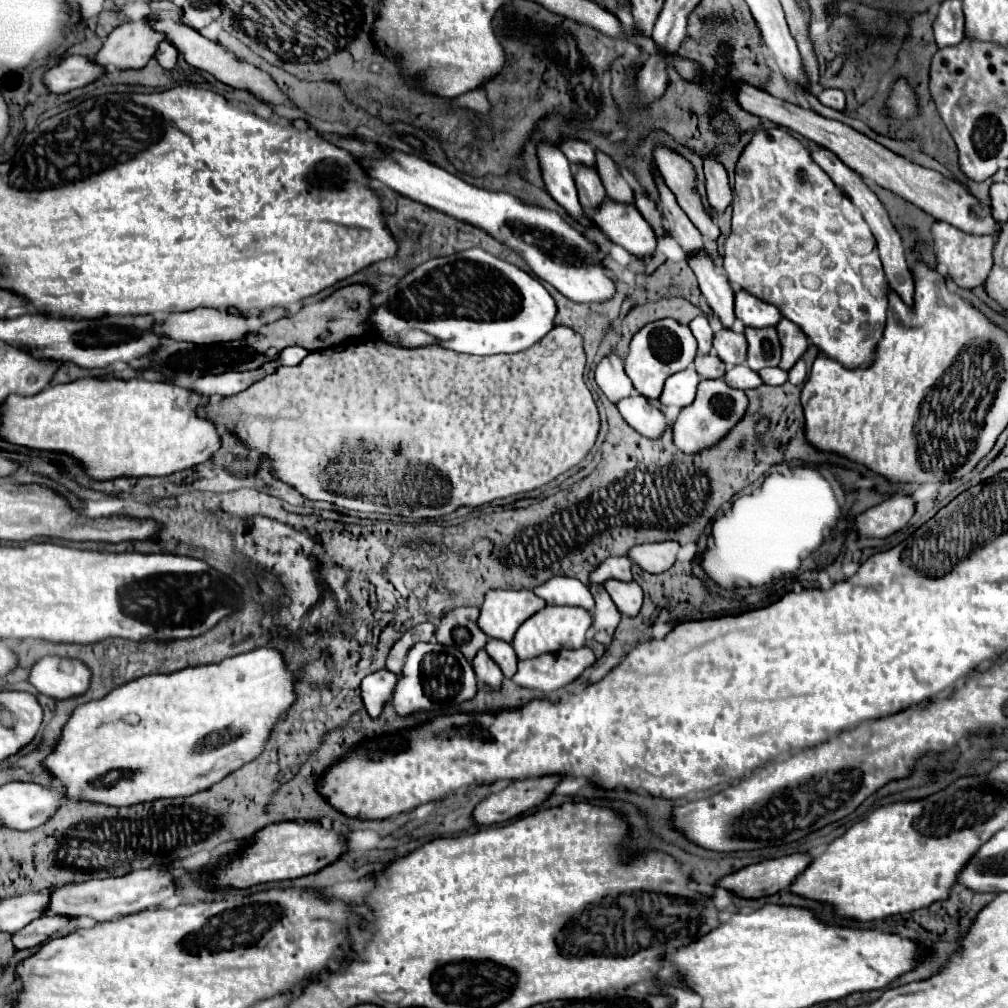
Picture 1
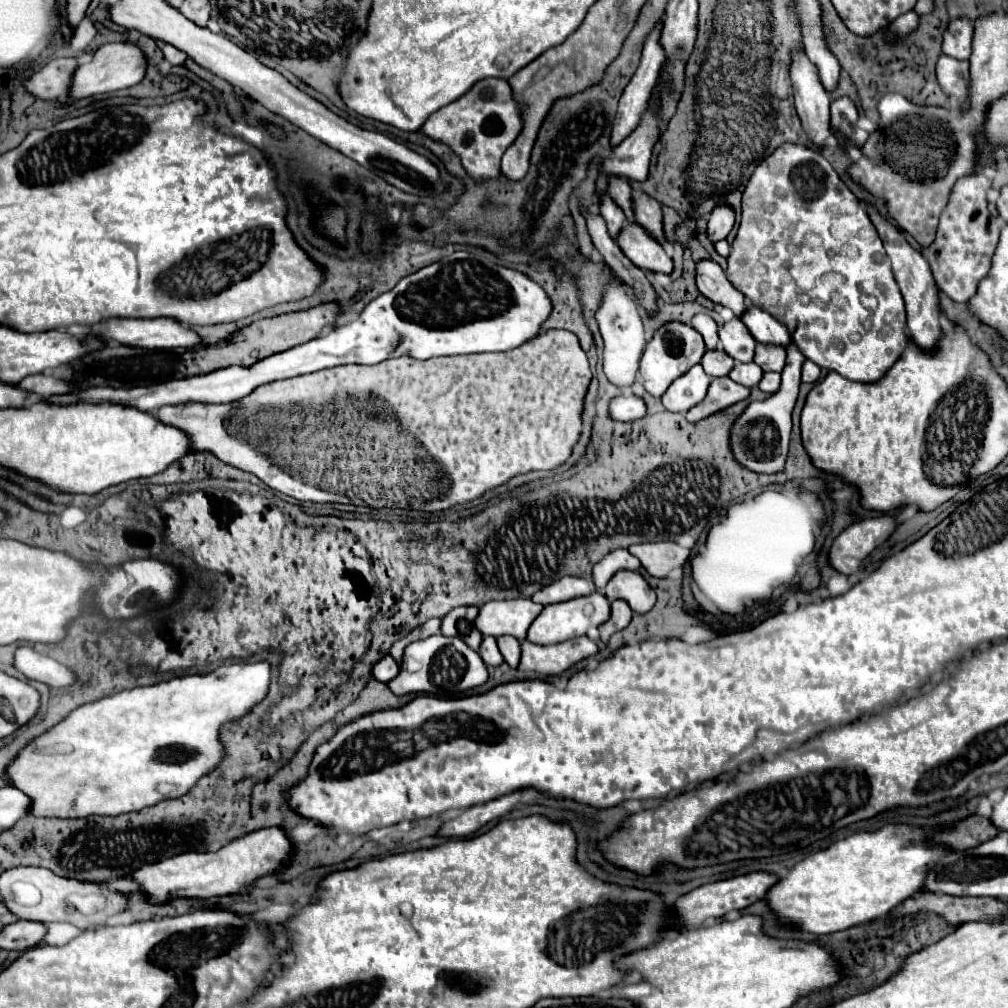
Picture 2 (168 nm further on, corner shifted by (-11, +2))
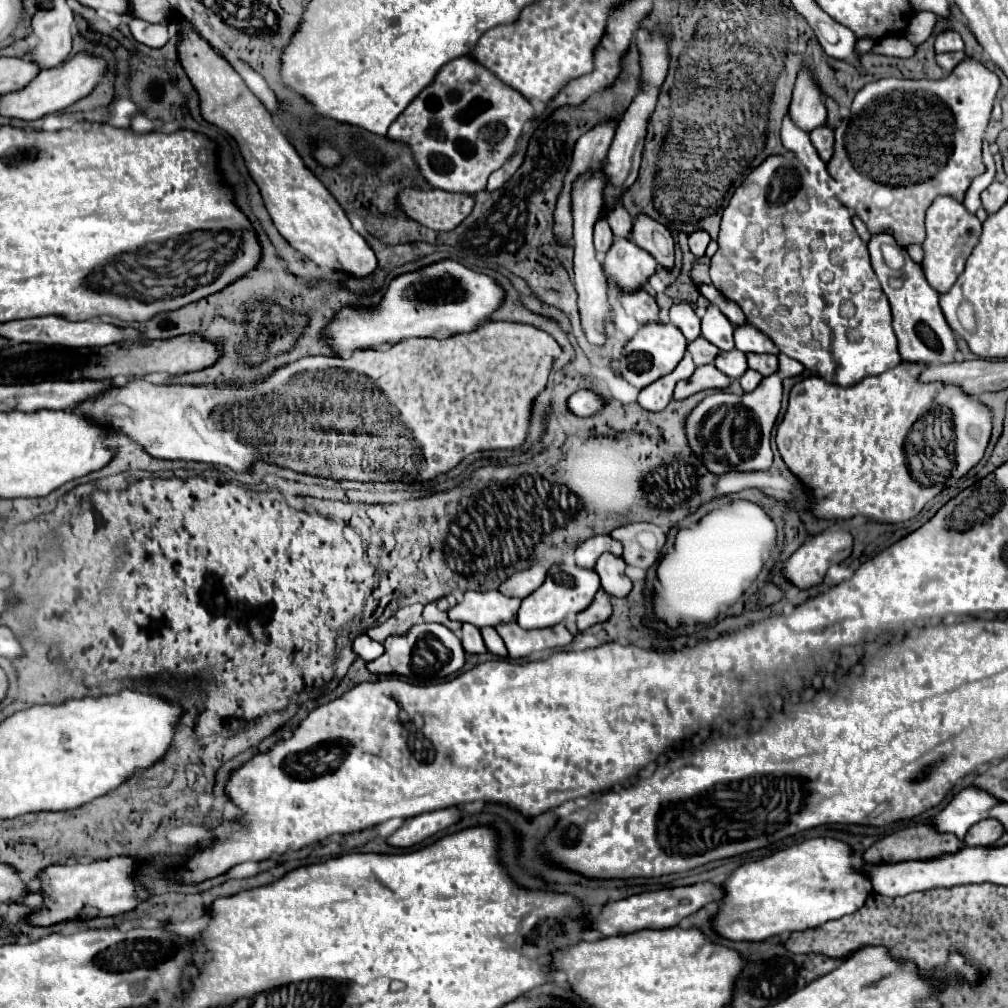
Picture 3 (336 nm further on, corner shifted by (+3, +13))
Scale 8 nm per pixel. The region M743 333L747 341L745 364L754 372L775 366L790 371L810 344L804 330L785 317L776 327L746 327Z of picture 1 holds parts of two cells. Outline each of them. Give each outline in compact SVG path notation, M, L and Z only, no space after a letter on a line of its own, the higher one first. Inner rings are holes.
M781 318L775 329L778 332L782 346L779 368L790 371L794 363L801 359L802 354L806 352L810 343L804 330L800 329L800 326L794 324L788 318Z
M775 327L749 328L744 335L747 341L747 361L745 364L754 372L767 367L779 366L782 346Z

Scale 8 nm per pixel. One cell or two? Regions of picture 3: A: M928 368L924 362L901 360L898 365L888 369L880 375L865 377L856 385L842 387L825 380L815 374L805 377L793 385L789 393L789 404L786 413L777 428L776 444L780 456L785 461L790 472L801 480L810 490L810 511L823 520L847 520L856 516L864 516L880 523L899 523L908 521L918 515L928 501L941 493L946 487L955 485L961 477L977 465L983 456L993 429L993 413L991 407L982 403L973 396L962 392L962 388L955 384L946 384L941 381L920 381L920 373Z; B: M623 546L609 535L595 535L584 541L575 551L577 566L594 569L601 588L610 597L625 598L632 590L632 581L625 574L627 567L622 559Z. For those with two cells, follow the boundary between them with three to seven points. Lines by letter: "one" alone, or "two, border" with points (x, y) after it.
A: one
B: two, border (620, 556), (605, 551), (596, 559), (594, 568)

